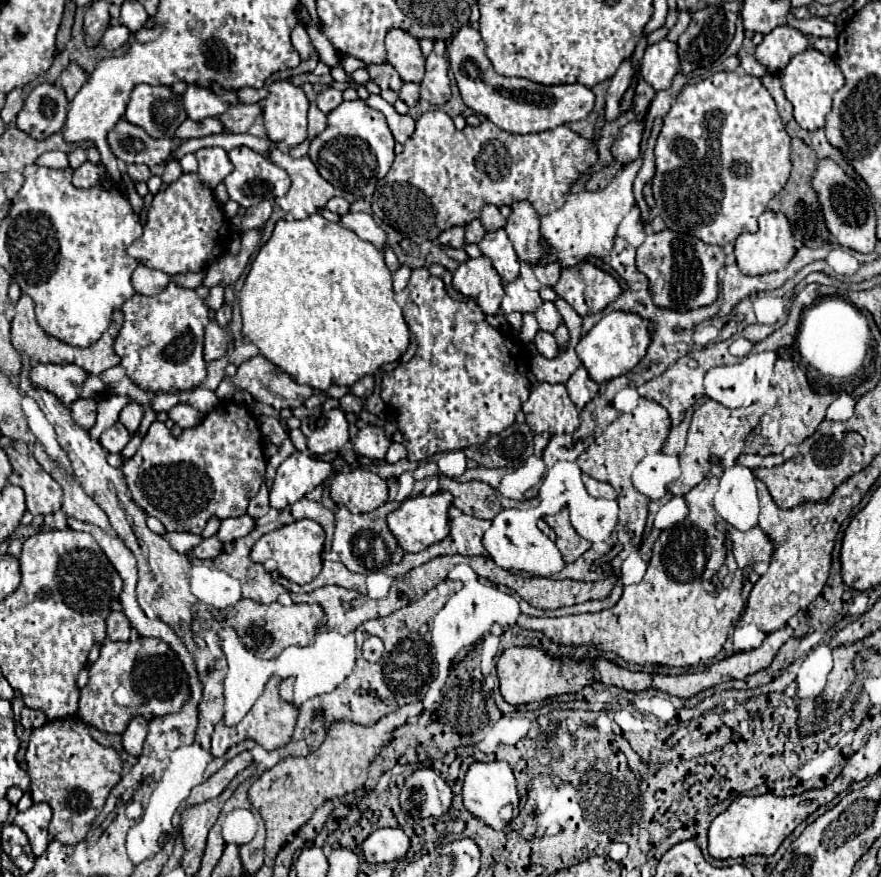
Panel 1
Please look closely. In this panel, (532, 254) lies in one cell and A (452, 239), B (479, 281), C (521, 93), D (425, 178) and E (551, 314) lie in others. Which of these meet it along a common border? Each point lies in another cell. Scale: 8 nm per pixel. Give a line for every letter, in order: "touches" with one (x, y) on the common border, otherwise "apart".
A: apart
B: apart
C: apart
D: touches (528, 202)
E: apart

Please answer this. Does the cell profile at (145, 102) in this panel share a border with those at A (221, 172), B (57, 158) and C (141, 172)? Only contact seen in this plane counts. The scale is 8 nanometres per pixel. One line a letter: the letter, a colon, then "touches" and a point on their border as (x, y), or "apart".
A: apart
B: apart
C: apart

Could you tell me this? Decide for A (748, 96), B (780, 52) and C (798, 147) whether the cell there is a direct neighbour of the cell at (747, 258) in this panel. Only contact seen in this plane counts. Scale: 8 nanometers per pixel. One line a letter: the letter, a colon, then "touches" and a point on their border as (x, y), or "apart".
A: touches (751, 232)
B: apart
C: touches (788, 220)

